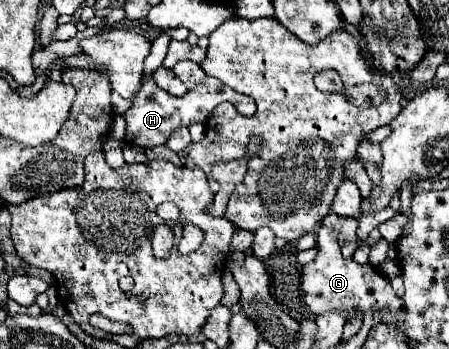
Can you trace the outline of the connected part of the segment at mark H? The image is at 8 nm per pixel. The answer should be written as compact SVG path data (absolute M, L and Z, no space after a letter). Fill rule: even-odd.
M206 77L204 85L198 85L198 87L190 89L182 97L174 97L168 91L160 89L152 79L146 79L142 83L140 91L134 95L130 109L124 113L124 119L128 123L128 127L126 127L126 141L132 143L132 145L138 145L142 149L164 145L168 141L168 137L176 129L180 129L182 125L188 127L192 123L206 123L206 119L210 117L212 109L218 103L228 101L234 95L236 93L230 87L226 87L222 81L218 81L214 77Z

